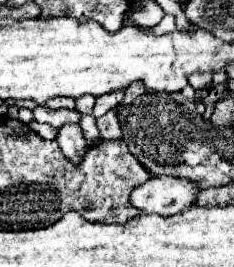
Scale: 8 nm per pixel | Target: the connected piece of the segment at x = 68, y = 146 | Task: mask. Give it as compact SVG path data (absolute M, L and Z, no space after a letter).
M64 125L60 127L58 133L58 145L62 149L62 153L66 155L66 159L74 165L78 165L82 161L82 157L86 155L86 151L90 149L90 145L86 143L80 125Z

